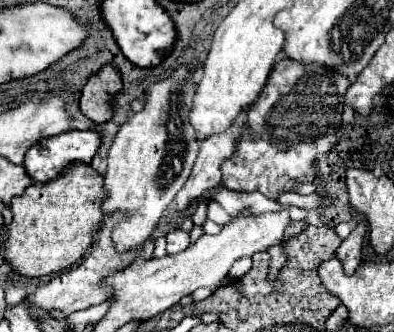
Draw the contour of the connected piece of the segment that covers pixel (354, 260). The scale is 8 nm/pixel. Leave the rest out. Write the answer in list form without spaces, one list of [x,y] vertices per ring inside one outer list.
[[[360,222],[356,224],[356,228],[352,230],[352,234],[340,244],[340,248],[336,250],[338,260],[344,266],[346,274],[352,274],[358,264],[360,264],[360,256],[362,256],[362,244],[364,244],[364,236],[366,236],[366,224]]]

